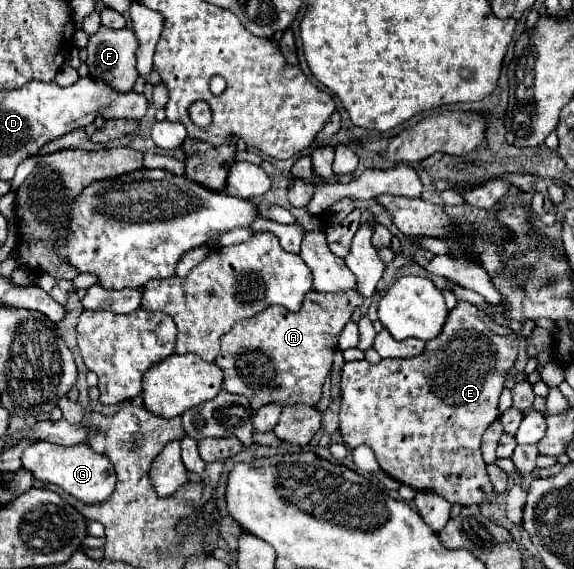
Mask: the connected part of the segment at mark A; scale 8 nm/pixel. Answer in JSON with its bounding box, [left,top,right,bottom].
[217,290,363,410]

